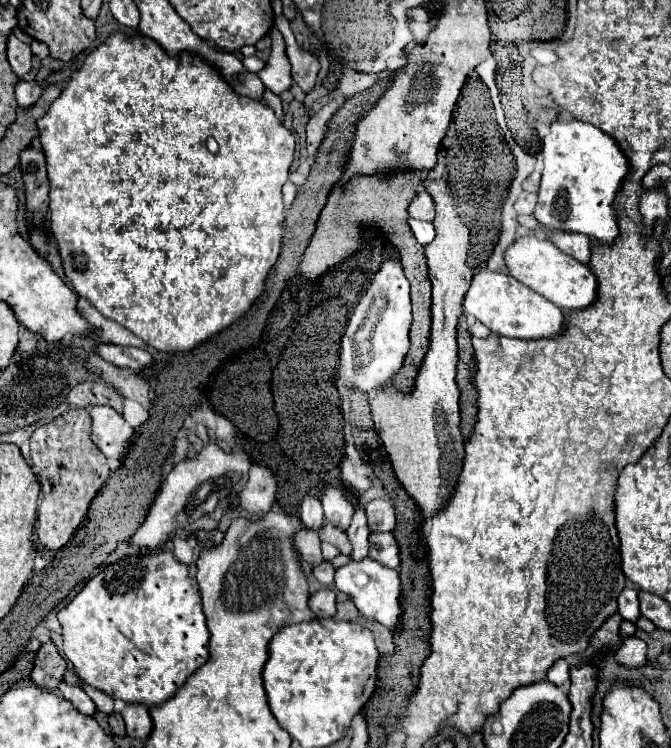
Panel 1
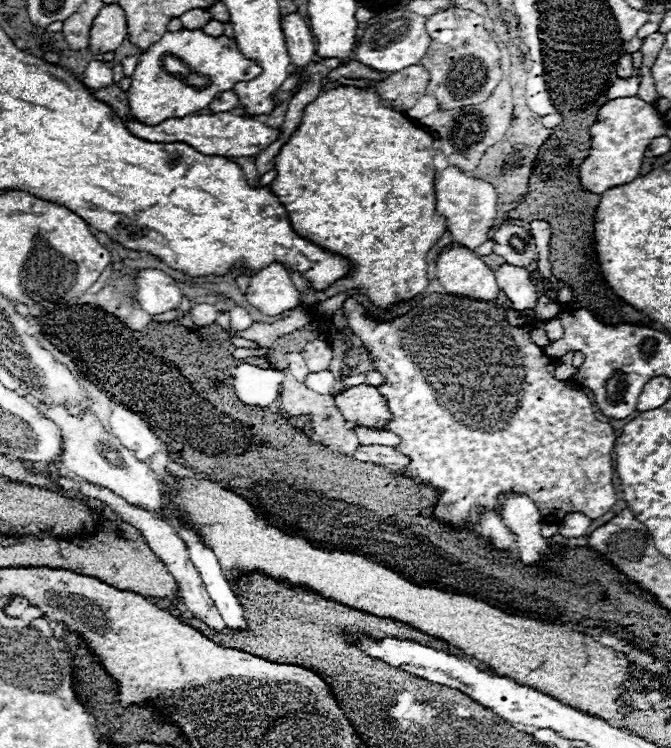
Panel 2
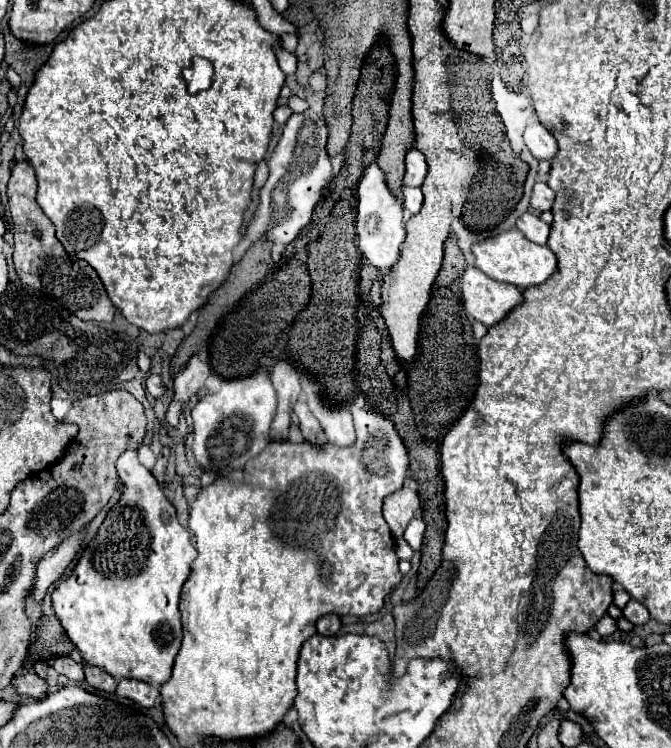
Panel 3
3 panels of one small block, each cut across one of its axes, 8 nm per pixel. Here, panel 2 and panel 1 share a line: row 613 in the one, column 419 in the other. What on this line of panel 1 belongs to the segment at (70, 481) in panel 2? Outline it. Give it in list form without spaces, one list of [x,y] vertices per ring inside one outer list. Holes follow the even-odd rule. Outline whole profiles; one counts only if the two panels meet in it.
[[[424,190],[418,192],[418,194],[412,198],[410,206],[408,206],[408,214],[410,214],[412,218],[432,220],[432,218],[434,218],[434,202],[432,202],[430,194],[424,192]]]

